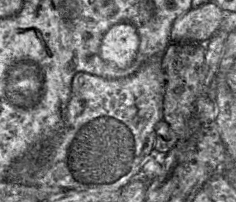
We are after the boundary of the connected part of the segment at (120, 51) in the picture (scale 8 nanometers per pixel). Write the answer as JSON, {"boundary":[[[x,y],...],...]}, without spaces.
{"boundary":[[[123,22],[106,32],[100,43],[101,59],[119,69],[128,68],[135,60],[139,49],[139,35],[136,27]]]}

